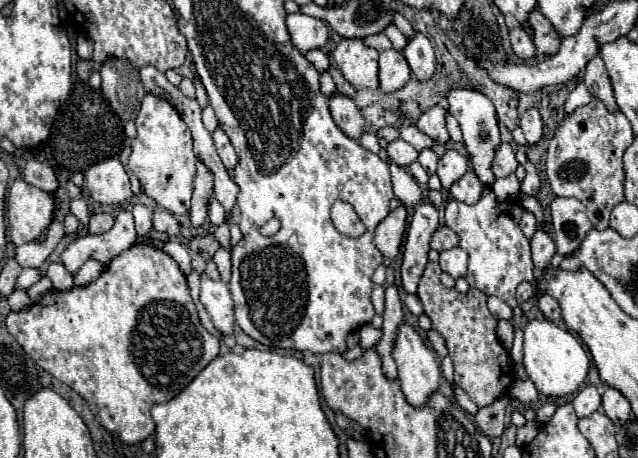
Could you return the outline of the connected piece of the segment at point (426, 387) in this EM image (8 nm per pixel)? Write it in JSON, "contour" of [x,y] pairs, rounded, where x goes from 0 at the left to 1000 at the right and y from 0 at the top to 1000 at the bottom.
{"contour":[[[629,705],[629,710],[625,710],[625,723],[622,723],[622,736],[619,736],[619,758],[616,758],[613,775],[616,775],[619,793],[622,793],[629,849],[632,849],[632,858],[635,858],[638,876],[641,876],[647,889],[666,884],[669,871],[672,871],[672,862],[676,862],[679,854],[685,854],[688,828],[691,828],[691,810],[688,810],[682,771],[663,749],[663,740],[660,740],[660,731],[654,727],[650,714],[644,714],[641,705]]]}

